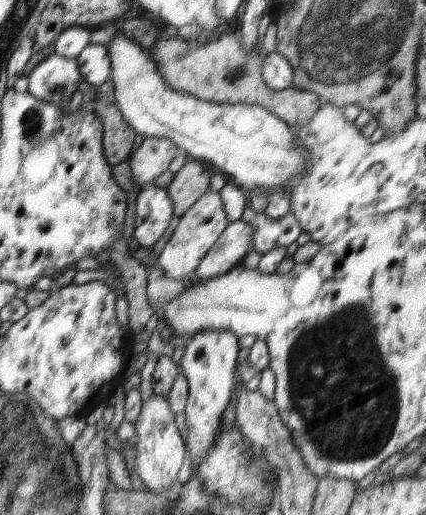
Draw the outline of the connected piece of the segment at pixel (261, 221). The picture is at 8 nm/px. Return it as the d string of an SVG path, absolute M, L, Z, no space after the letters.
M249 200L240 219L252 224L254 228L251 250L262 253L277 247L288 247L302 232L293 213L289 212L280 219L269 218L264 212L253 210Z

